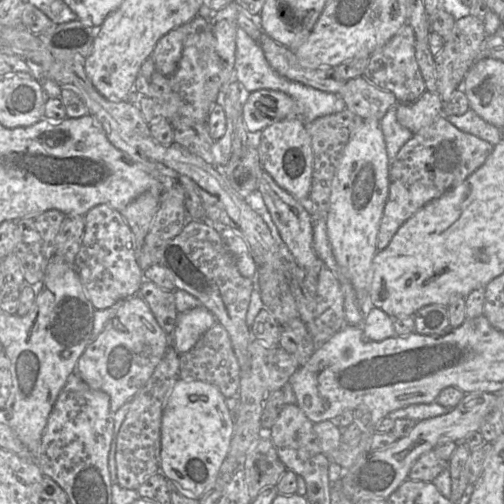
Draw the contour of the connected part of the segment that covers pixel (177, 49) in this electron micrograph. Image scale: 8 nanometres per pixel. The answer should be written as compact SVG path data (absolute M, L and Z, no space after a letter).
M177 27L157 42L151 54L157 71L164 76L172 76L178 68L182 51L183 30Z

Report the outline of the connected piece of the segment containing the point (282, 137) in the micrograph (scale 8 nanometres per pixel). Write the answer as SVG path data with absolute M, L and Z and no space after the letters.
M299 117L285 119L266 127L255 138L263 170L298 202L307 198L312 182L313 151L306 124Z

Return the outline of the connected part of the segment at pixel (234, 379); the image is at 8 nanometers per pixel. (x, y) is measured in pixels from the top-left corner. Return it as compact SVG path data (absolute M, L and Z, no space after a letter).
M215 323L186 353L180 355L179 376L185 380L199 380L216 386L225 398L238 396L240 367L227 330Z

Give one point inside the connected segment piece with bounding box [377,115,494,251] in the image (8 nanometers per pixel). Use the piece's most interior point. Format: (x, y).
(439, 157)

